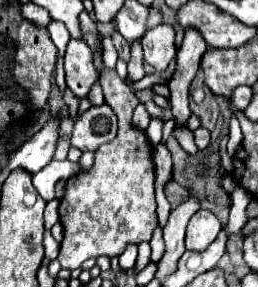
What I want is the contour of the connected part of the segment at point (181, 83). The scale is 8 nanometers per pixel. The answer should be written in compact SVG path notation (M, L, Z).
M194 28L186 30L184 42L176 54L176 70L168 82L170 88L170 104L172 114L178 126L184 126L186 118L190 116L188 100L190 100L190 84L200 68L200 58L206 52L206 42L202 40L202 34L198 34Z

